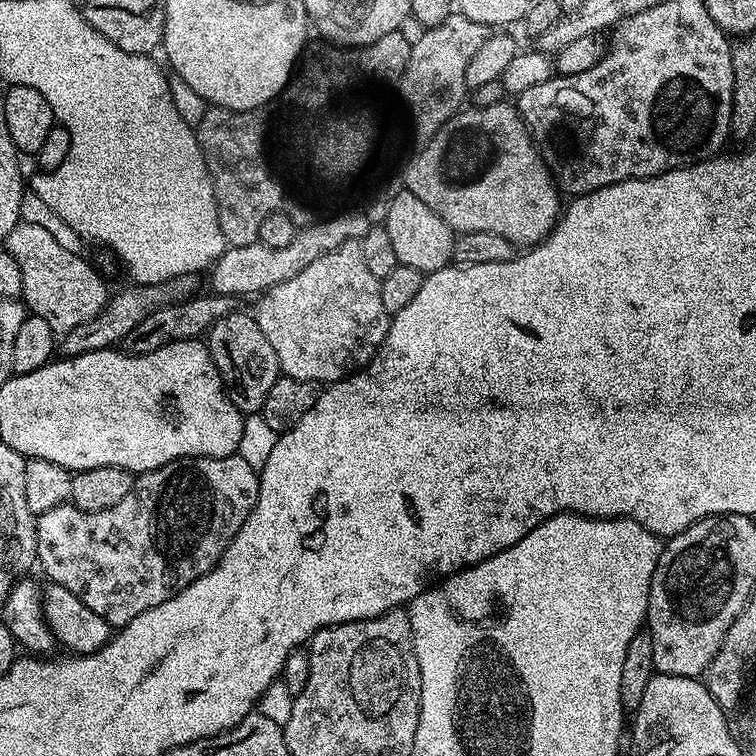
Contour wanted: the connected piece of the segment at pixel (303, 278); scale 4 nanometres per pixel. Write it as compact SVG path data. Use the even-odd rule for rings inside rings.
M348 240L333 252L322 254L318 262L310 262L310 266L306 266L302 274L294 274L290 282L278 282L278 286L263 293L255 301L254 315L262 334L266 334L266 342L274 346L281 373L328 386L367 368L386 338L390 323L390 314L386 306L382 306L380 282L366 266L360 241Z

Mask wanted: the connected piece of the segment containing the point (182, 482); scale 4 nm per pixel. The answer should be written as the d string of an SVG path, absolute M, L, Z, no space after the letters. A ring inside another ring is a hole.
M240 455L189 456L161 468L139 473L130 494L110 510L83 512L70 502L46 510L36 517L36 558L47 578L70 590L98 618L106 618L113 629L128 625L138 614L162 606L170 598L202 578L222 558L226 546L238 534L242 522L260 497L260 477Z

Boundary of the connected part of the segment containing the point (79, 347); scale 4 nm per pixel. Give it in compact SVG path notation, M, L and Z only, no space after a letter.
M179 276L176 280L167 280L164 284L145 284L143 286L128 286L125 292L120 292L109 299L108 304L90 322L78 326L74 330L63 333L58 348L65 357L86 354L94 350L102 350L119 345L130 330L138 326L138 322L146 319L150 313L163 305L183 301L197 291L197 277Z

